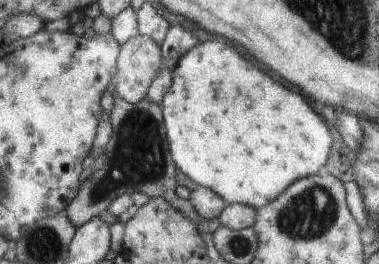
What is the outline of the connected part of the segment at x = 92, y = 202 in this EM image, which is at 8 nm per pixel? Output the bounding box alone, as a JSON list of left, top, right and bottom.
[66,95,221,234]

